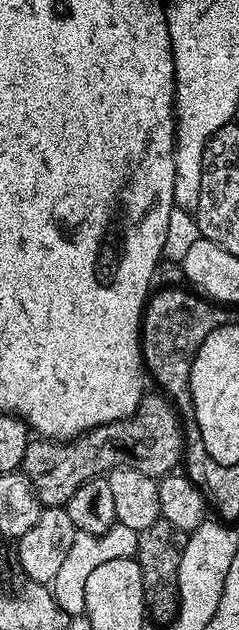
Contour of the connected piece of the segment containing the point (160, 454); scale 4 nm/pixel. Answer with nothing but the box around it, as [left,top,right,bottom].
[22,390,184,509]

